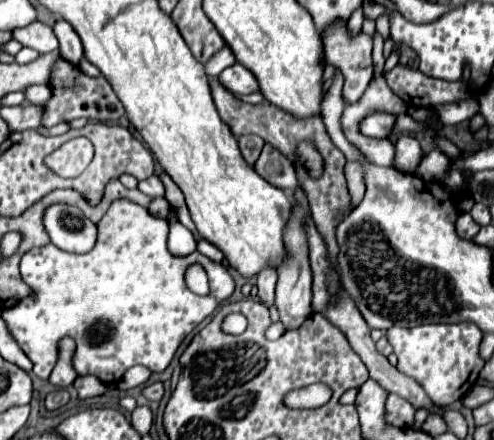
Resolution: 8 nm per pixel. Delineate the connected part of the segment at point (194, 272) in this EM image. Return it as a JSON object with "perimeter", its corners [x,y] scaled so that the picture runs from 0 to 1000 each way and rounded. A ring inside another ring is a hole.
{"perimeter":[[[391,600],[377,614],[374,645],[401,670],[419,670],[425,664],[415,614],[403,600]]]}

